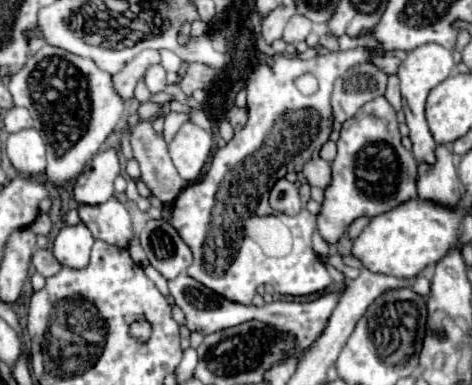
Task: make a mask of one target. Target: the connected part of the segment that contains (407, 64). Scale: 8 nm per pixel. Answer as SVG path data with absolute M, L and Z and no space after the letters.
M422 44L418 48L414 48L412 52L408 52L406 60L400 64L398 68L398 80L400 80L400 92L402 92L402 104L404 104L404 114L406 114L406 124L410 128L410 140L414 144L412 152L416 162L434 162L434 138L428 130L426 124L426 116L424 116L424 104L426 98L430 94L430 90L440 84L442 80L446 80L450 74L454 72L454 60L452 60L452 52L442 48L440 44Z

